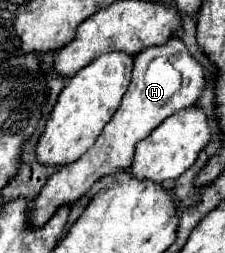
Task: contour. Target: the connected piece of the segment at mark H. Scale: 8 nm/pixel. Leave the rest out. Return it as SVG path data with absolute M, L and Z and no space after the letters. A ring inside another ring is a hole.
M175 37L169 39L163 47L147 47L135 57L135 67L133 67L133 77L127 93L123 95L123 101L111 121L103 127L103 133L97 137L95 145L81 155L81 159L59 167L57 173L53 173L37 199L33 201L33 211L31 211L31 223L41 227L49 221L49 217L67 203L75 203L85 191L93 187L93 183L109 173L115 173L117 169L127 169L133 161L135 145L149 137L149 133L159 127L169 115L177 113L179 109L191 107L197 103L197 99L203 93L205 87L205 73L203 65L191 57L187 51L185 43ZM171 67L175 73L171 73Z

